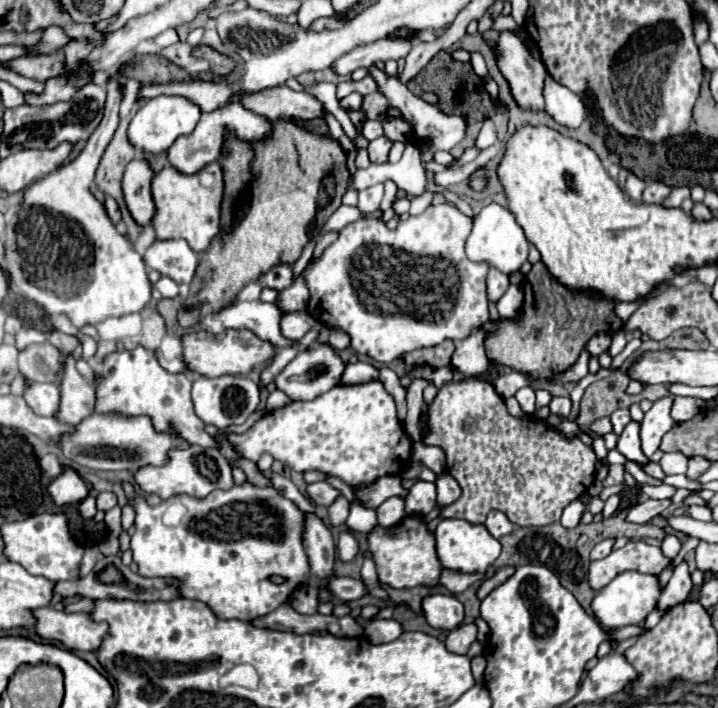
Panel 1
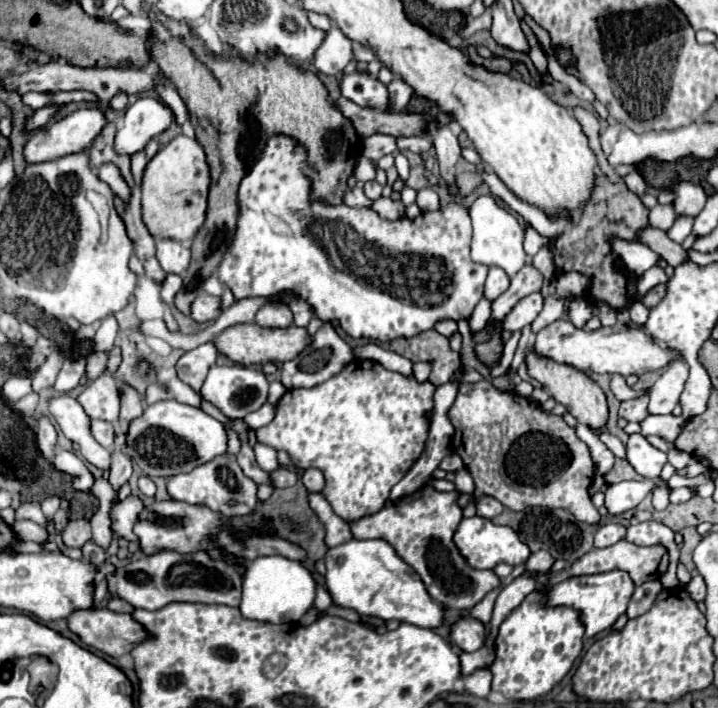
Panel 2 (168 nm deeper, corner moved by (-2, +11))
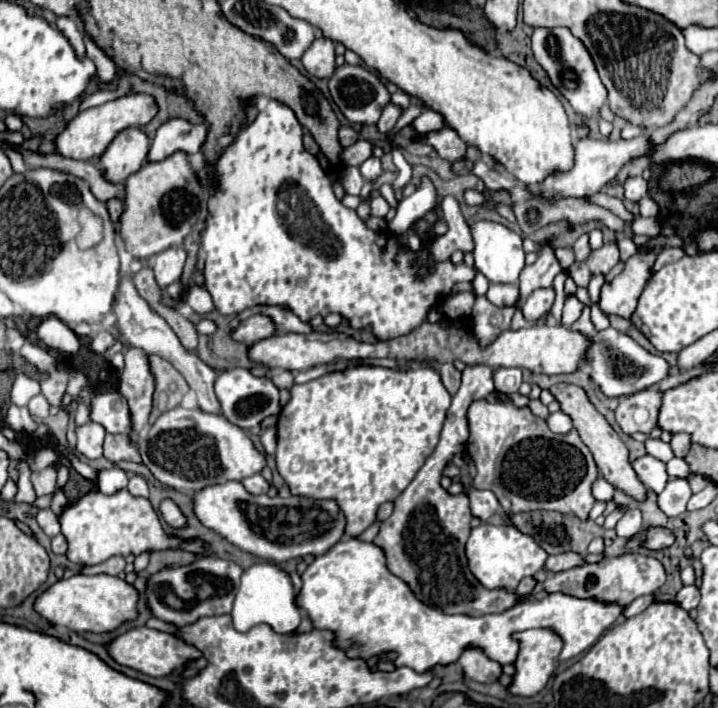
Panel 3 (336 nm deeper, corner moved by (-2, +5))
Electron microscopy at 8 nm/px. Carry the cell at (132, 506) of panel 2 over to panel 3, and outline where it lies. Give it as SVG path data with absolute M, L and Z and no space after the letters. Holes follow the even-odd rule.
M121 489L113 495L103 495L91 491L83 495L77 503L67 505L59 515L61 533L67 539L67 559L81 567L91 567L107 561L113 555L139 555L143 551L165 551L165 549L187 549L191 553L203 551L203 543L193 541L185 543L177 537L169 537L163 523L153 511L149 499L133 497L127 489Z

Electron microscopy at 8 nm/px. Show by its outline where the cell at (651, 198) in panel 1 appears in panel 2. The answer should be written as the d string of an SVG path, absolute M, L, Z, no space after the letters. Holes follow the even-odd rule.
M637 171L627 173L627 175L625 175L625 183L627 183L629 191L633 191L633 193L639 195L639 197L643 197L645 191L647 191L647 183L645 183L645 179L643 179Z

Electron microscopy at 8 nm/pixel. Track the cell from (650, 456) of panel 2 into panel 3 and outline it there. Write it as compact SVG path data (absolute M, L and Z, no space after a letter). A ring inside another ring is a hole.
M645 455L633 461L633 469L637 473L637 477L647 485L647 489L653 489L655 493L661 493L667 485L667 471L665 471L665 463Z

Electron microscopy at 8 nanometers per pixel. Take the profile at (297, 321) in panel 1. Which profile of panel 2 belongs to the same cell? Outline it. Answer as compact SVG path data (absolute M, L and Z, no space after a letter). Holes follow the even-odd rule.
M271 303L257 311L255 325L259 325L259 327L291 327L293 313L287 303Z

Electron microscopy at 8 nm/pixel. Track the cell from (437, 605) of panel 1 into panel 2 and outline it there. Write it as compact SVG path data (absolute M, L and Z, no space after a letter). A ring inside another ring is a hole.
M463 615L457 621L453 621L449 631L451 631L451 641L461 651L477 651L485 643L483 623L469 615Z

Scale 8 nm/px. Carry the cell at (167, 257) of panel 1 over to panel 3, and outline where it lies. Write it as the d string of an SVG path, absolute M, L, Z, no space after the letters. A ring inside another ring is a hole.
M181 245L179 247L169 247L161 253L157 253L157 261L155 261L155 267L153 267L157 285L161 289L165 289L167 285L179 281L181 275L183 275L185 261L187 261L187 253Z

